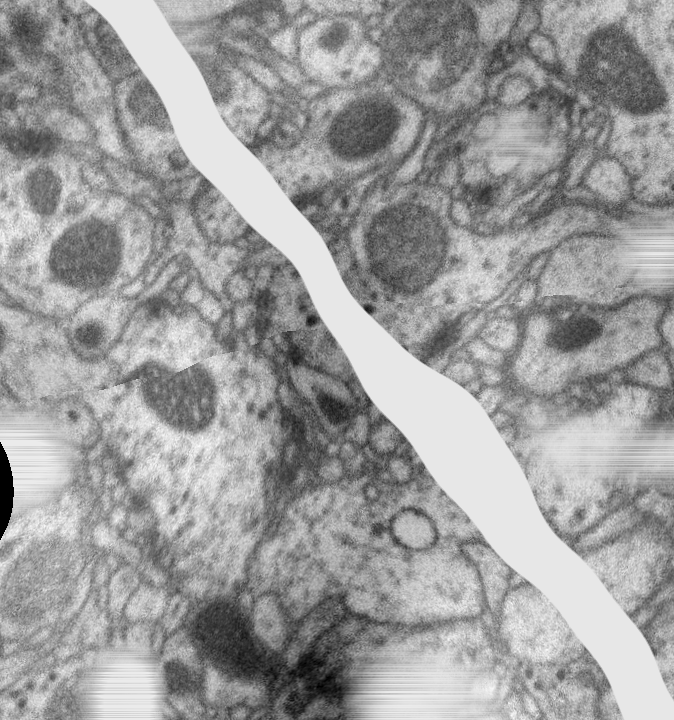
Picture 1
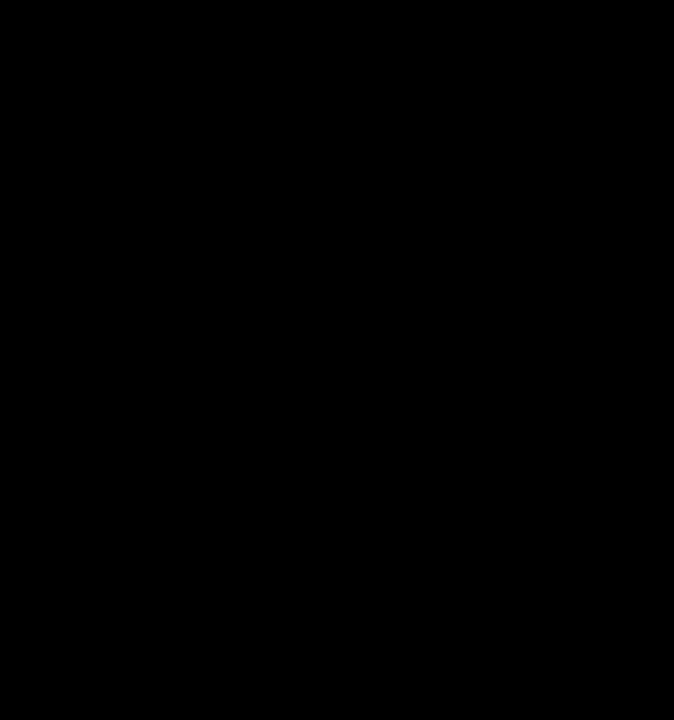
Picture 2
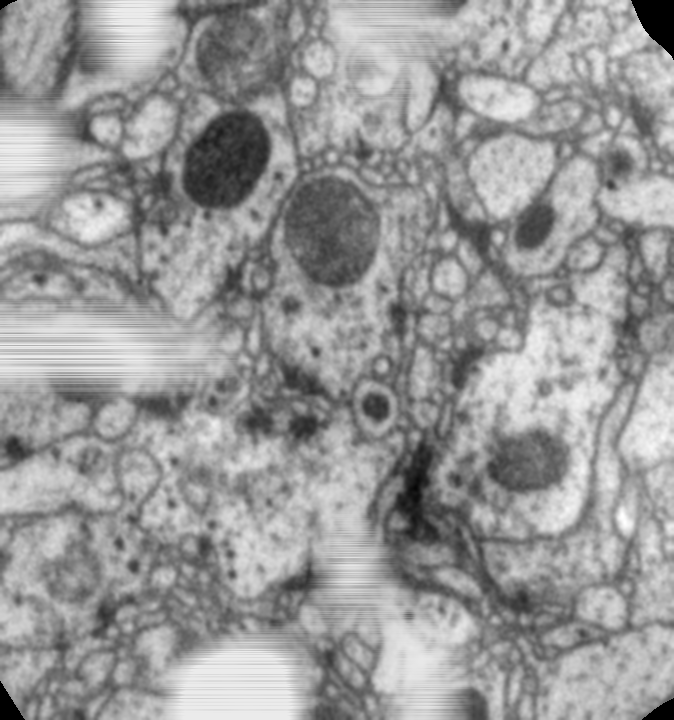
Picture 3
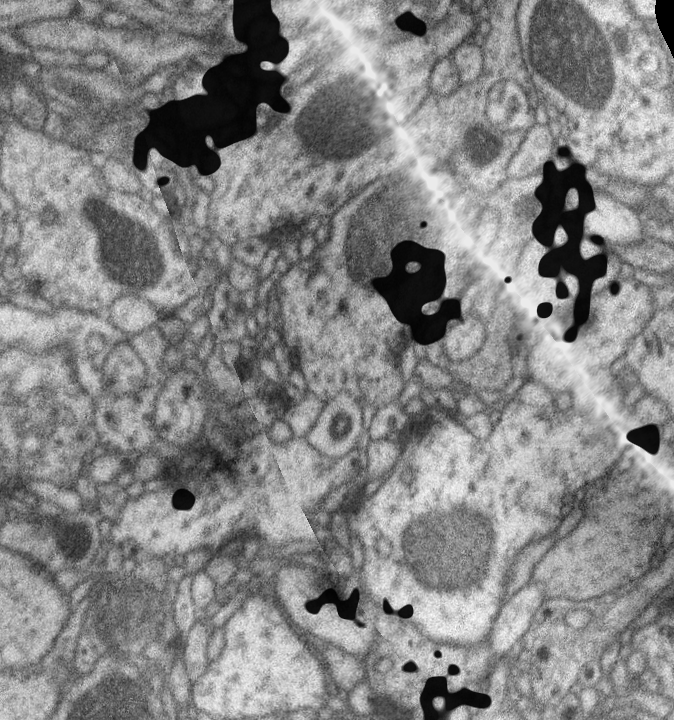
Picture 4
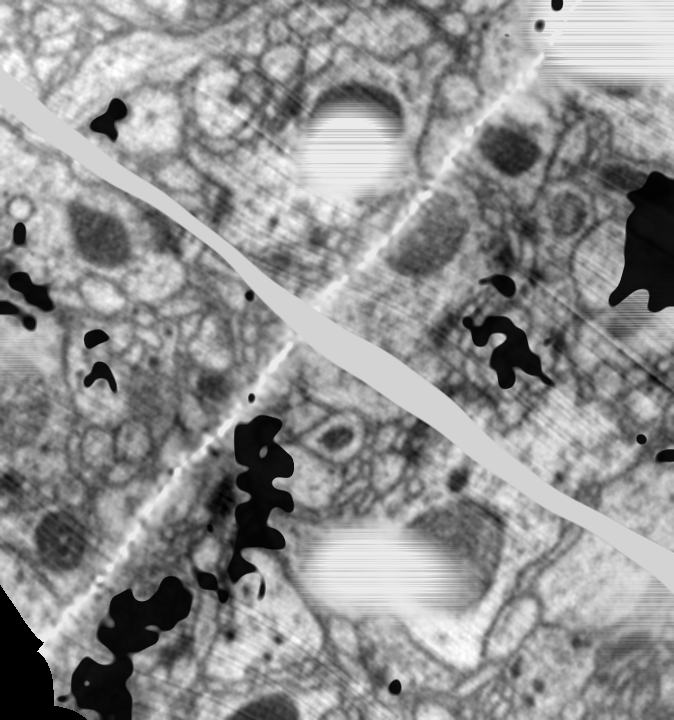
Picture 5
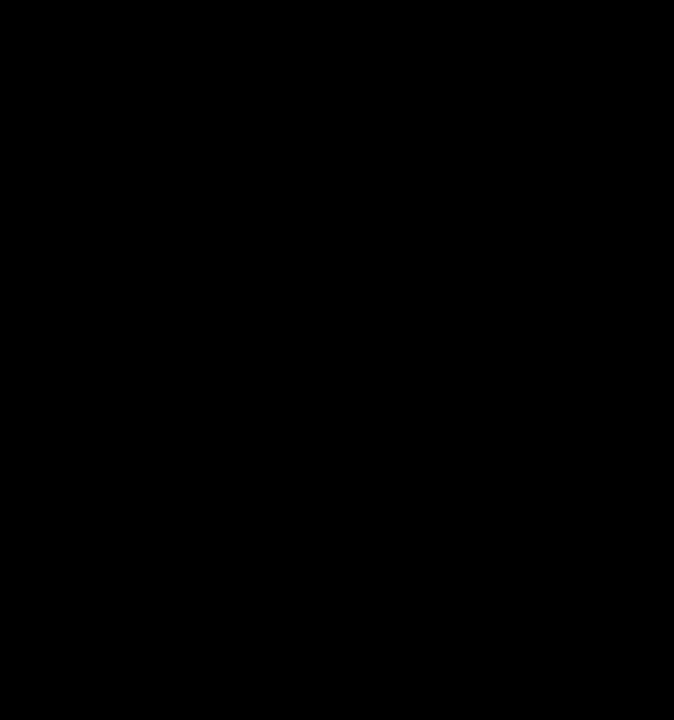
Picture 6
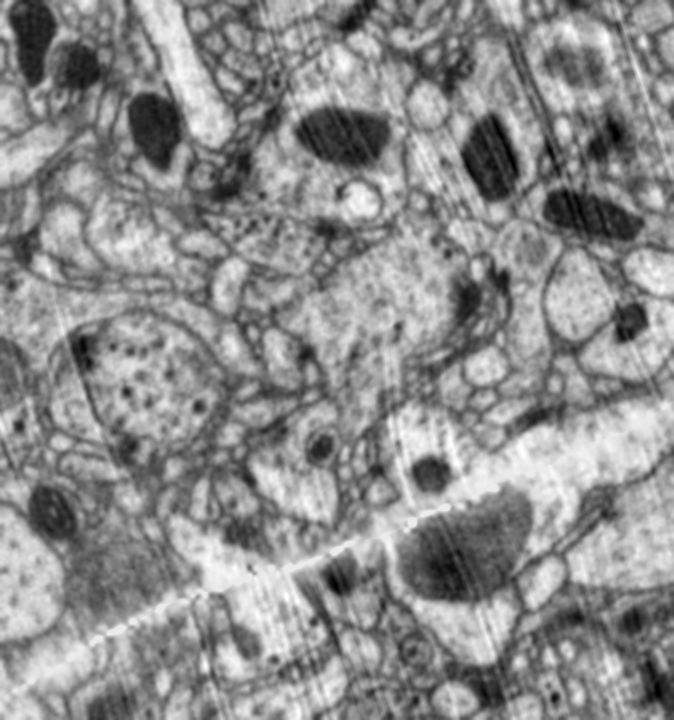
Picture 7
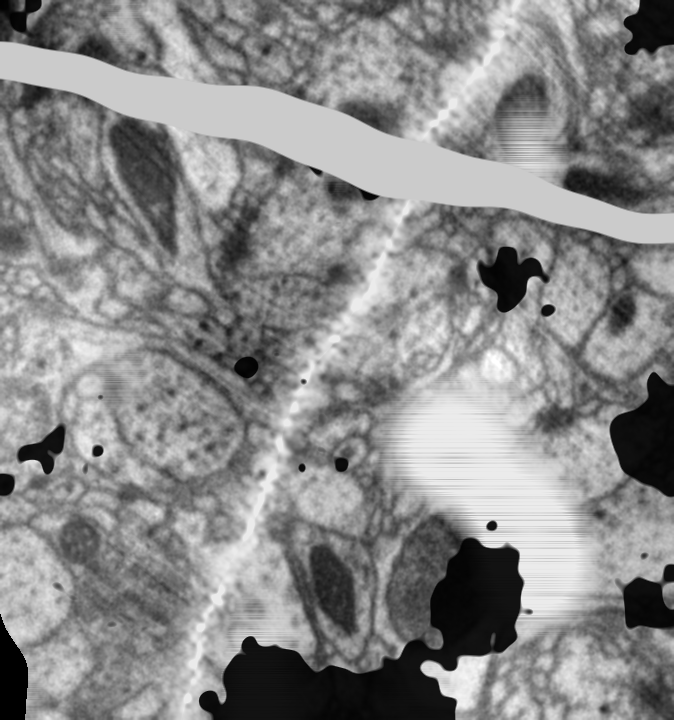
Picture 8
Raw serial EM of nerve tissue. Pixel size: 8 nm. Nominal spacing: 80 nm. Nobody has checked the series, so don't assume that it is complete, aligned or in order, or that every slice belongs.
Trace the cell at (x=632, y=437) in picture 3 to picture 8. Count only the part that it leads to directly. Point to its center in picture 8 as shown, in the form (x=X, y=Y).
(x=635, y=545)

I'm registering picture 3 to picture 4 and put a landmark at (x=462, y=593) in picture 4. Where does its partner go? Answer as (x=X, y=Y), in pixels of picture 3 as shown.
(x=565, y=493)

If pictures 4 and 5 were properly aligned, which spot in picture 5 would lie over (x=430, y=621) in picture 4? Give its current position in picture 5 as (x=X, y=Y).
(x=421, y=623)

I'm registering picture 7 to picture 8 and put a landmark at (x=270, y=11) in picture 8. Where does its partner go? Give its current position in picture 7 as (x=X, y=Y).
(x=253, y=32)

